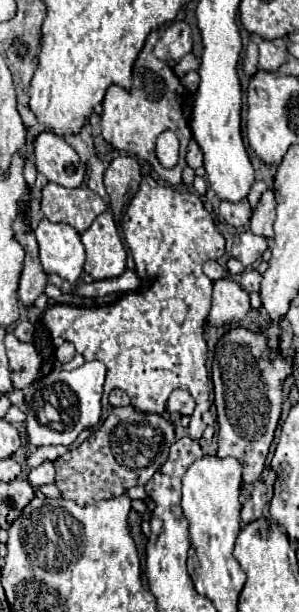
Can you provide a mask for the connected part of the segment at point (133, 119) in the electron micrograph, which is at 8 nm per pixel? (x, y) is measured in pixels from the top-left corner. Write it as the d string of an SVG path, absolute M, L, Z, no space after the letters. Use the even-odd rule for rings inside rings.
M173 21L165 27L159 27L149 33L143 51L139 53L135 67L133 67L133 89L123 91L121 87L111 87L103 99L103 115L101 115L101 127L103 127L103 139L111 149L129 153L133 157L139 157L147 161L155 173L165 179L169 185L177 187L181 185L181 173L185 169L185 149L191 141L191 103L193 95L183 87L175 71L167 65L171 59L181 59L187 55L193 47L191 39L191 27L185 21ZM163 131L175 131L181 141L179 151L179 163L173 169L165 169L155 155L155 141Z

